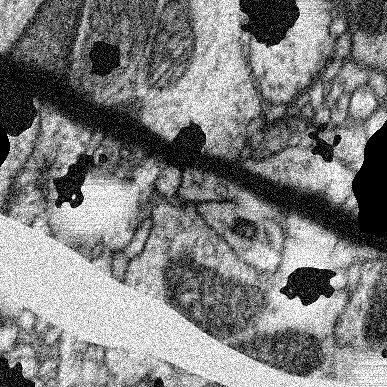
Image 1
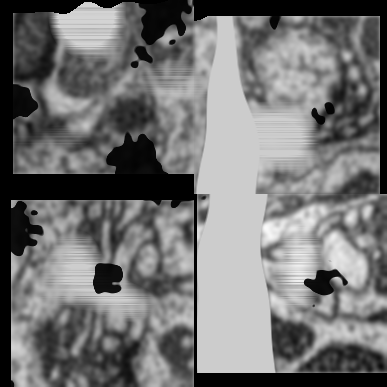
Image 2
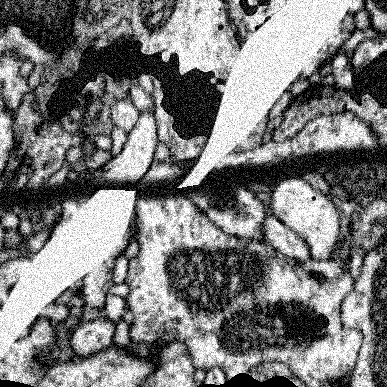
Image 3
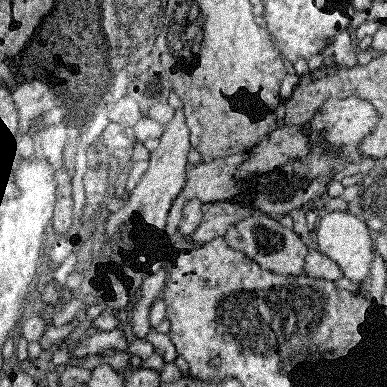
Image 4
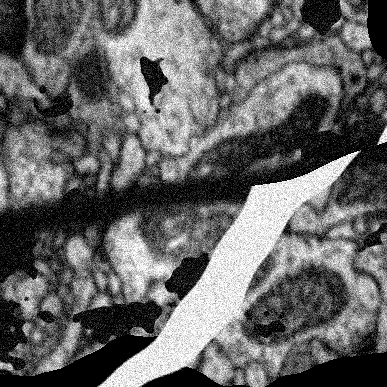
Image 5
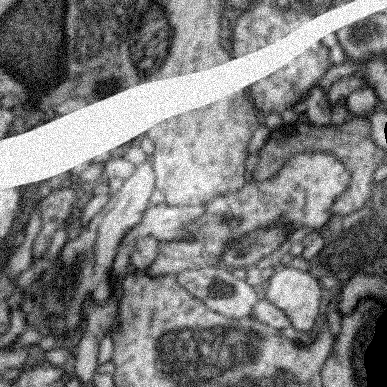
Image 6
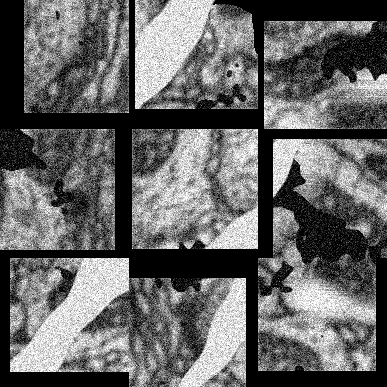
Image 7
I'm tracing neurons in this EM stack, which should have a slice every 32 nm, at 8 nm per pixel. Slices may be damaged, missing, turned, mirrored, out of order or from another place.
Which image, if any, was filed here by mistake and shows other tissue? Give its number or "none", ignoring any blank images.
none

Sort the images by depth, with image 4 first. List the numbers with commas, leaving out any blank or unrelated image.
4, 6, 3, 1, 5, 2, 7

